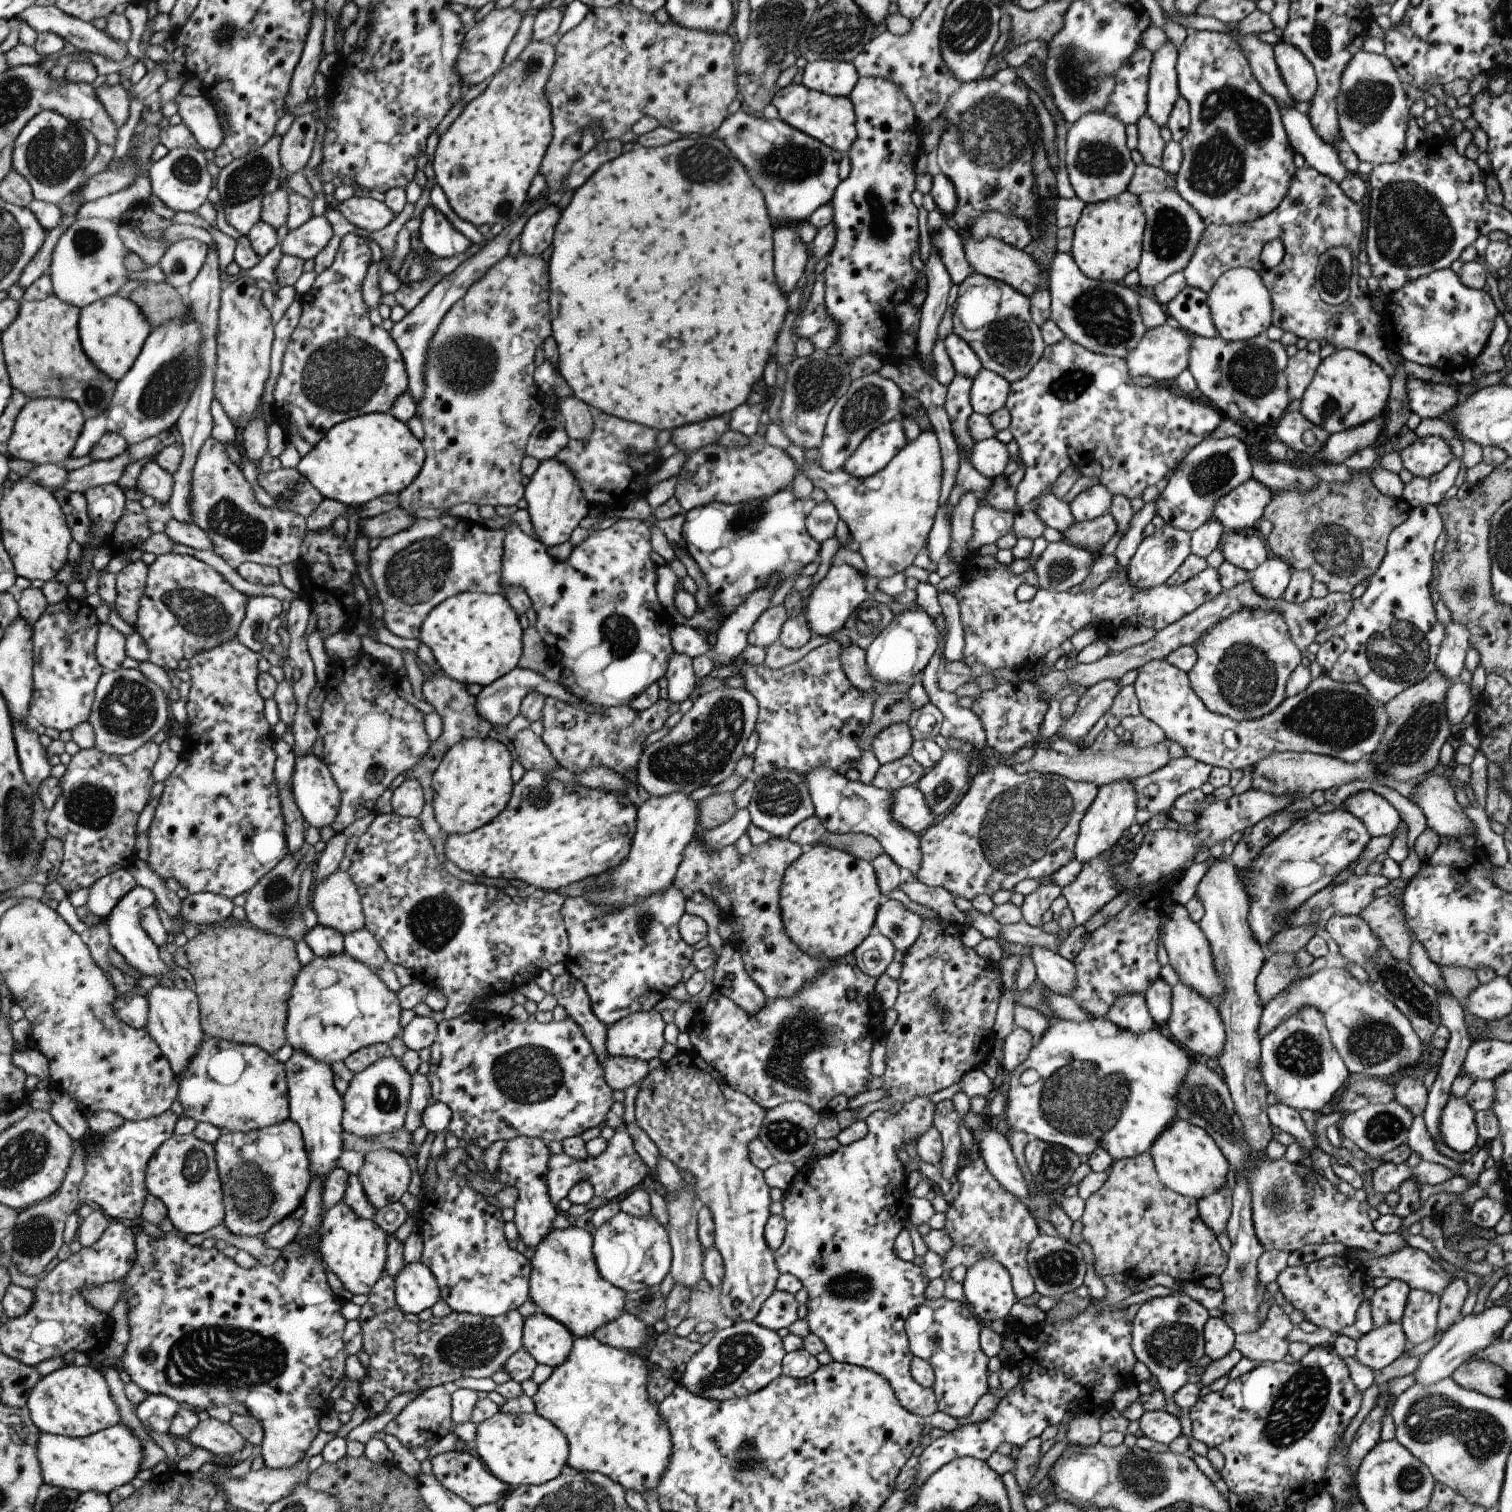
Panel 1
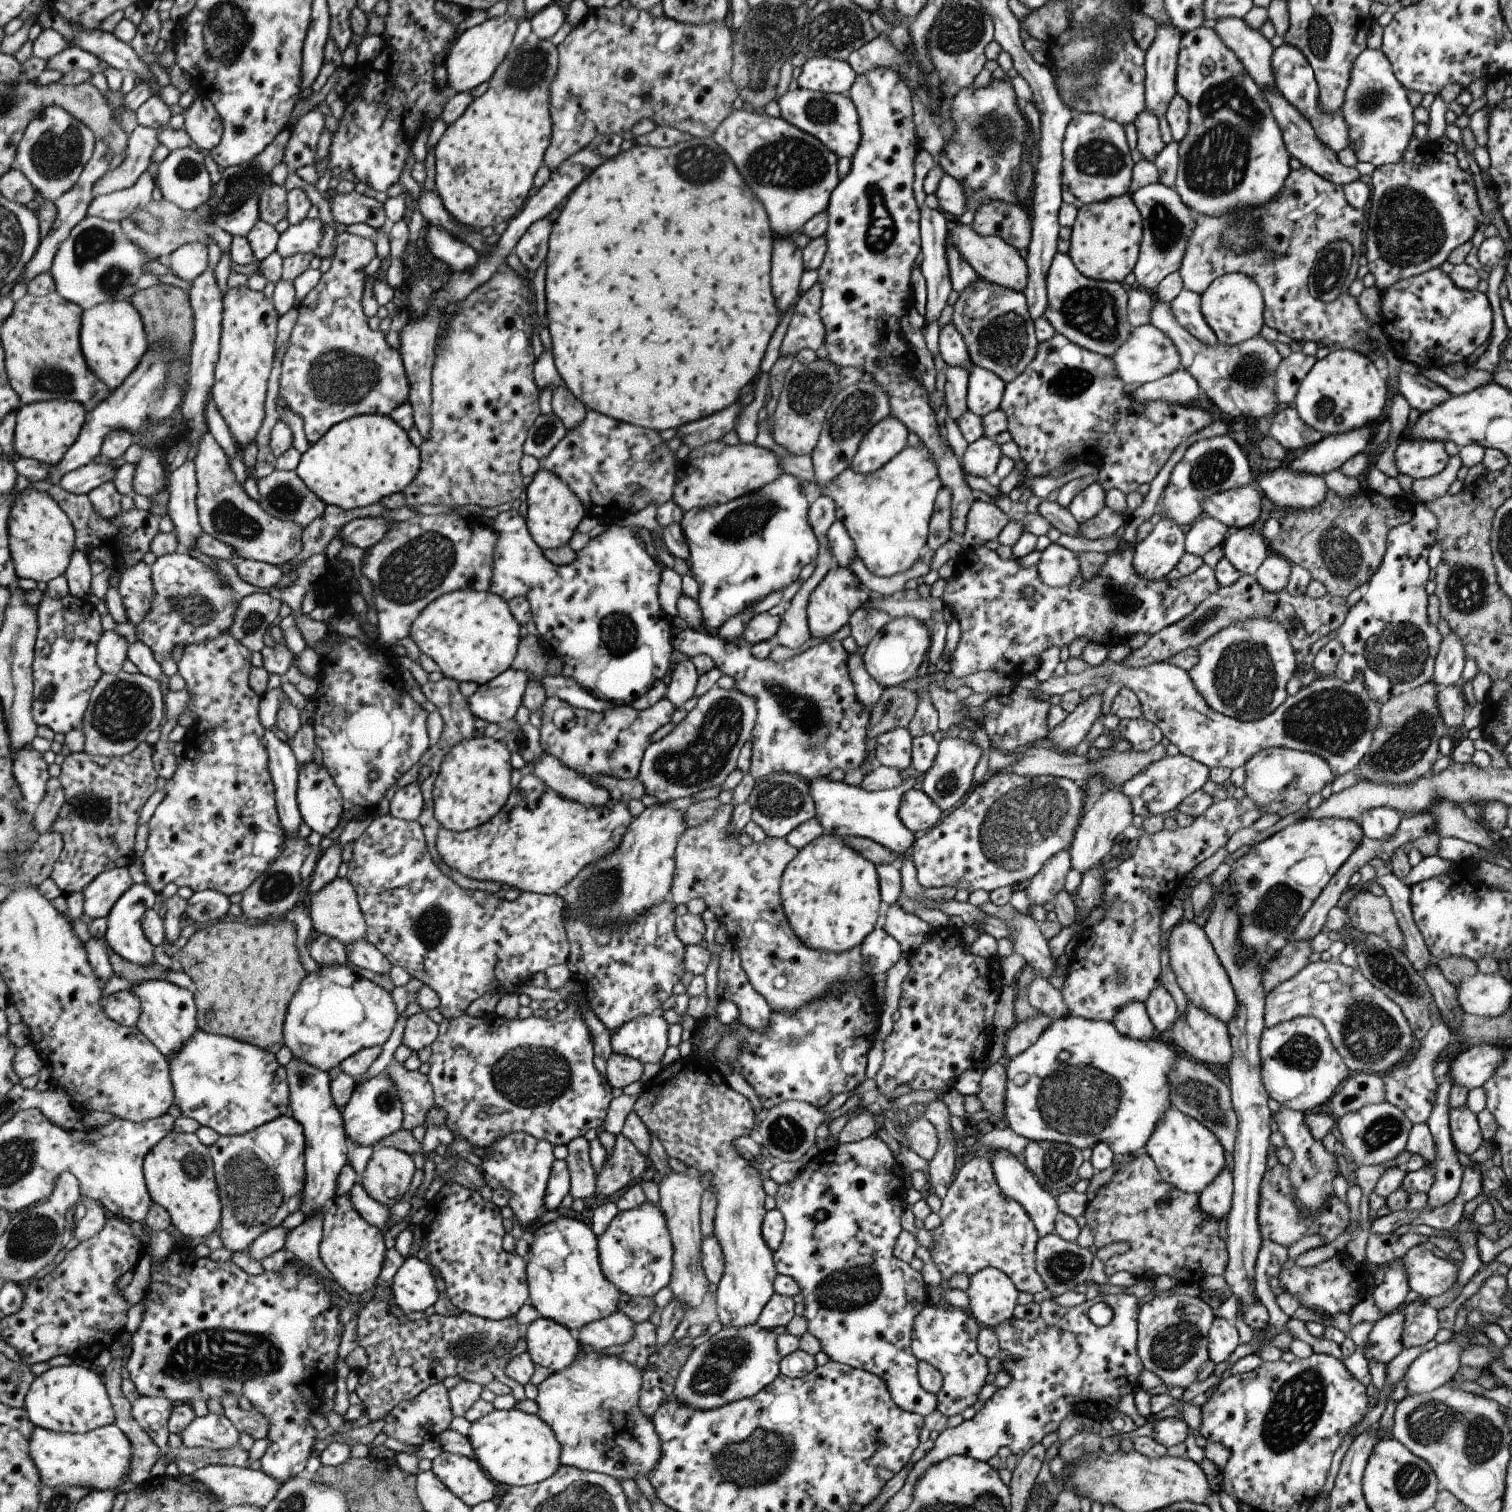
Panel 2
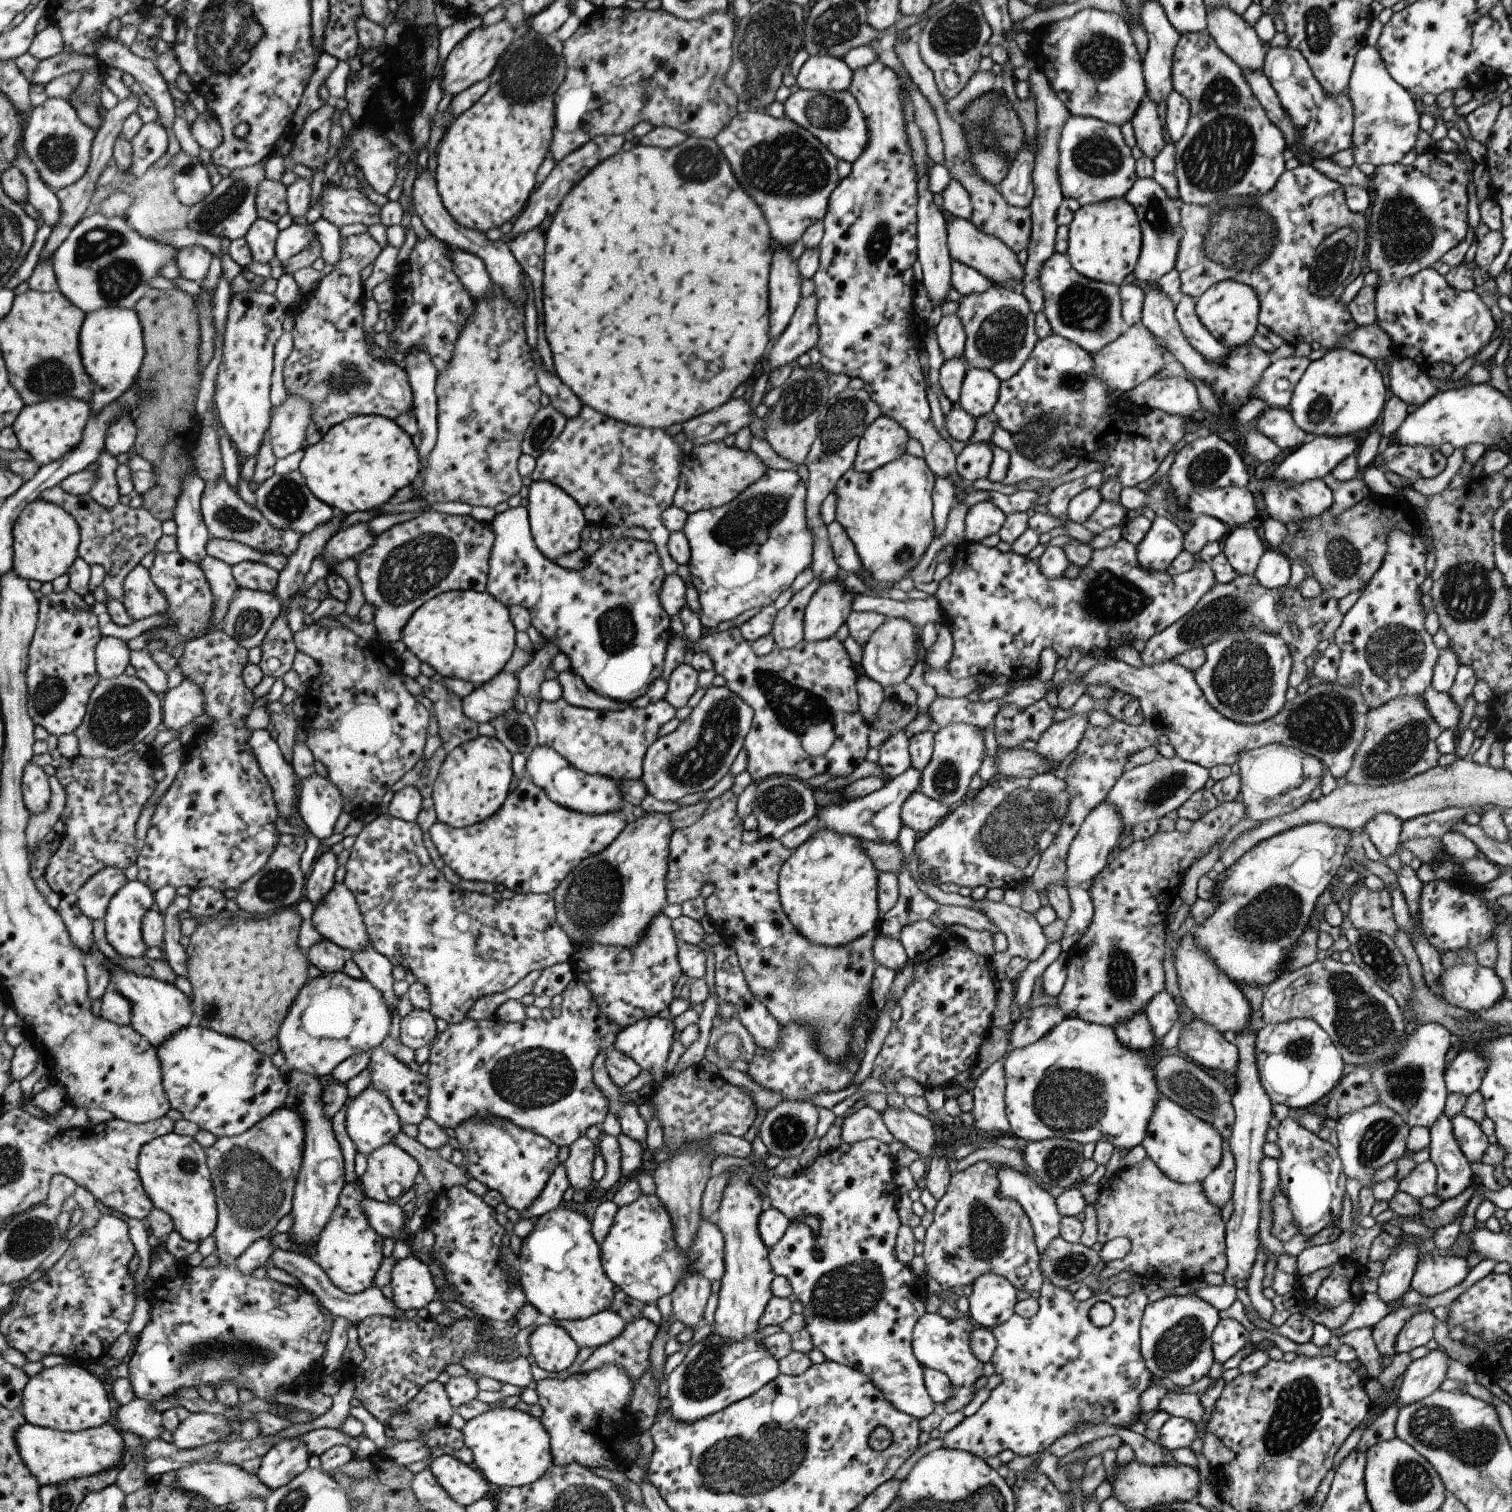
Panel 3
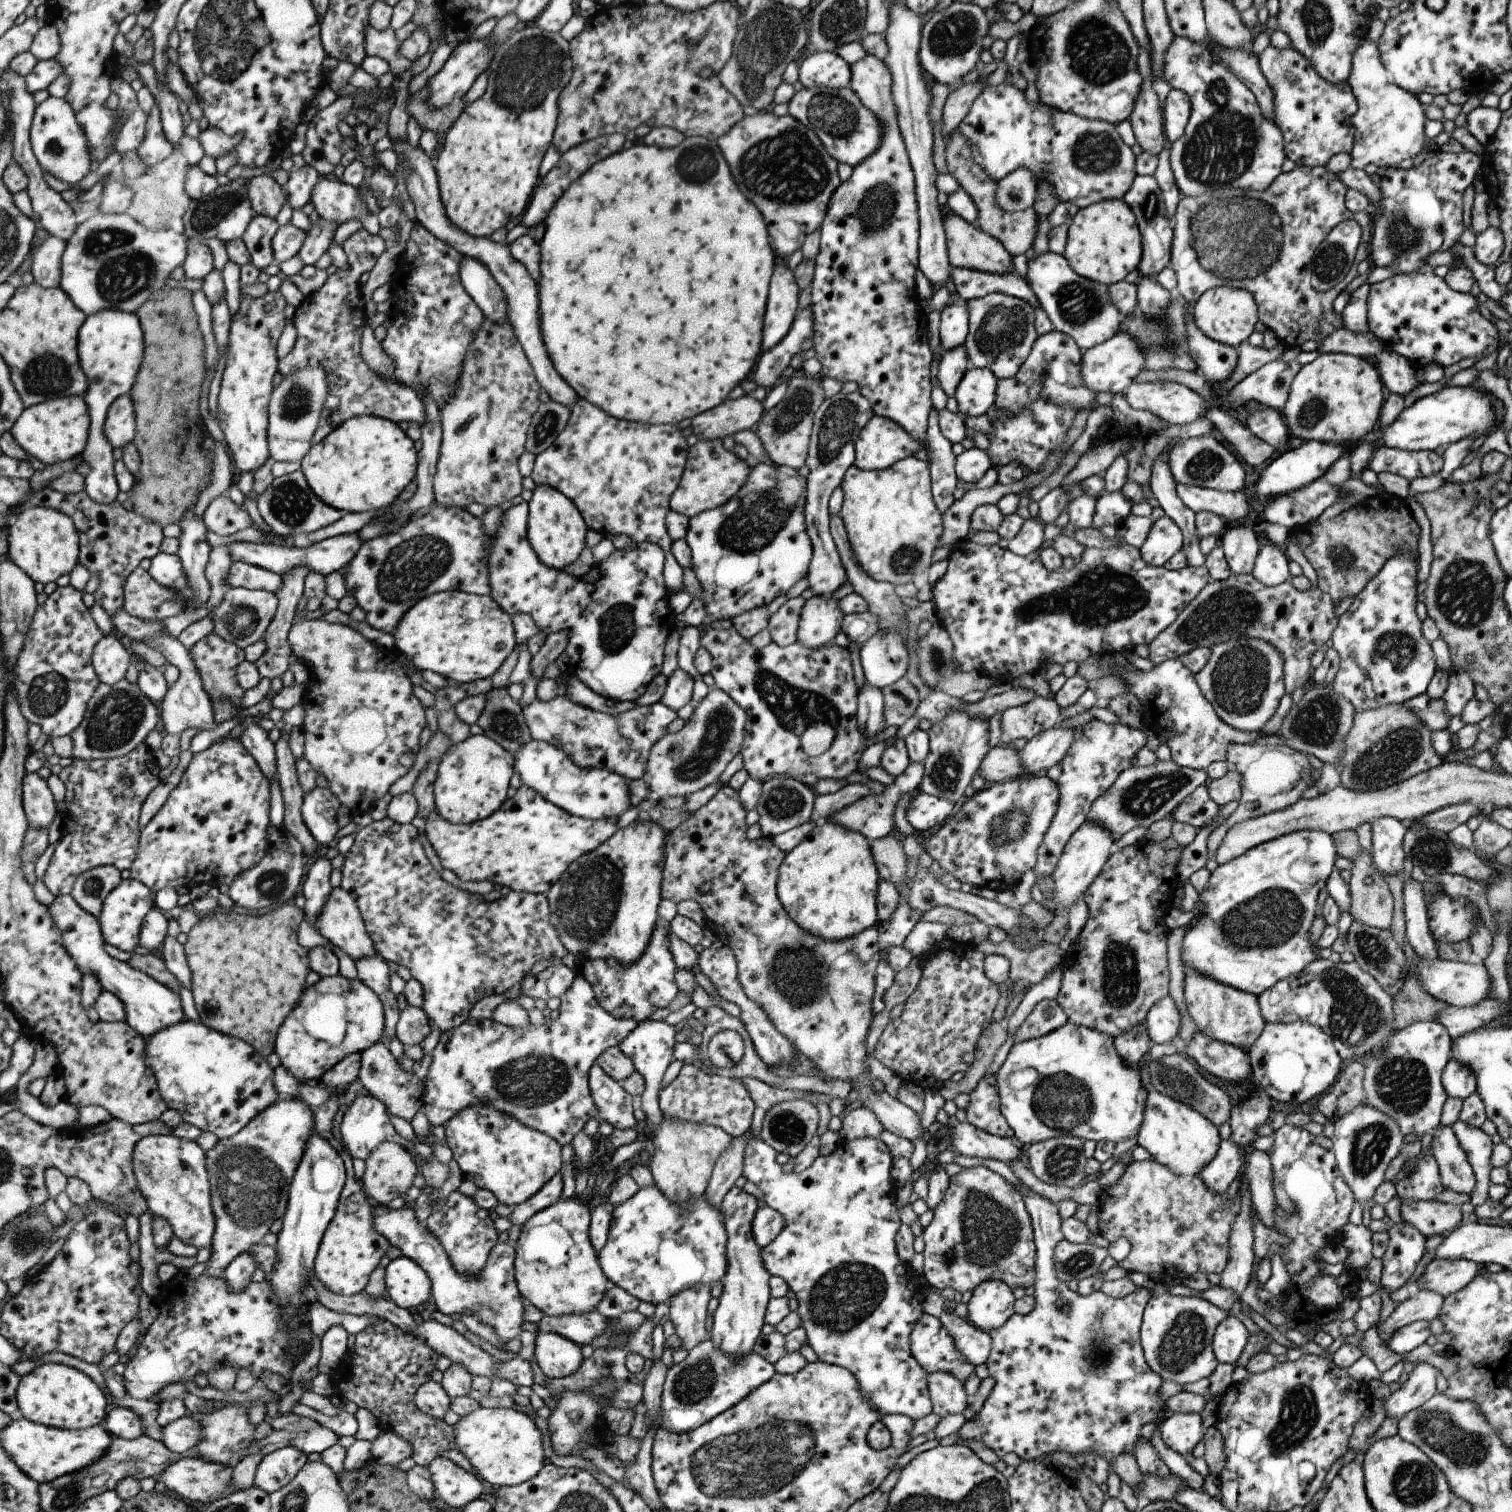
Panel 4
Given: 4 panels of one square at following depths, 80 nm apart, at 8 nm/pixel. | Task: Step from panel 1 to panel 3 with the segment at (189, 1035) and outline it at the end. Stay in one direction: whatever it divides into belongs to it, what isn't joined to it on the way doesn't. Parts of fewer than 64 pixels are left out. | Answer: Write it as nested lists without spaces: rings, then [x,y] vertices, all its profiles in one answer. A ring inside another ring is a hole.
[[[109,960],[108,967],[112,972],[112,983],[115,989],[122,992],[133,1003],[132,1025],[153,1046],[160,1047],[174,1034],[189,1027],[194,1014],[194,1007],[189,1005],[190,1002],[192,1004],[192,998],[181,992],[173,983],[124,971]]]

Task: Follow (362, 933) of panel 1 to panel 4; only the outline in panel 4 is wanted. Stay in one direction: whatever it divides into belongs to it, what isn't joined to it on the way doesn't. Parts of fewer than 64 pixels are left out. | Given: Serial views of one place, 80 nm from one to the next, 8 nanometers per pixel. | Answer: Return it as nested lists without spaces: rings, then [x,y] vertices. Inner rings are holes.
[[[367,955],[355,960],[358,971],[357,978],[370,986],[381,998],[386,1010],[386,1034],[385,1040],[396,1036],[396,1028],[400,1019],[399,1004],[397,996],[393,994],[391,986],[390,962],[381,955]]]

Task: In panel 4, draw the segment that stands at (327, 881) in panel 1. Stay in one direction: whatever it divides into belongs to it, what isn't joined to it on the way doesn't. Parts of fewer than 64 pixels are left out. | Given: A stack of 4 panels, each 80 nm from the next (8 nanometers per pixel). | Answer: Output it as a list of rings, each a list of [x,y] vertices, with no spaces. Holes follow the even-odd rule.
[[[342,886],[332,890],[329,900],[324,904],[323,910],[316,918],[316,929],[353,960],[377,954],[371,933],[367,930],[366,919],[363,918],[362,911],[358,907],[357,899],[352,891],[345,890]]]

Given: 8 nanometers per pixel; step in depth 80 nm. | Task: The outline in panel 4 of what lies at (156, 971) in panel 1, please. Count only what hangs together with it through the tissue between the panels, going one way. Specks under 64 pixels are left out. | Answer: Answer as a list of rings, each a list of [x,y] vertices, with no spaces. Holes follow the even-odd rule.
[[[125,879],[113,893],[107,897],[103,905],[103,912],[99,920],[102,924],[104,940],[121,950],[130,952],[132,955],[140,944],[143,921],[147,914],[156,906],[153,892],[144,882],[137,879]]]

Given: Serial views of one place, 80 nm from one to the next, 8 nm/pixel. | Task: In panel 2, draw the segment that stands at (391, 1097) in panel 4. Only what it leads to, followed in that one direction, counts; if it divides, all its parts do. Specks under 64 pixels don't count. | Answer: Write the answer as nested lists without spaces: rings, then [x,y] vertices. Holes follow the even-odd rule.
[[[392,1061],[386,1068],[387,1073],[400,1088],[400,1095],[404,1102],[405,1128],[413,1130],[417,1126],[424,1126],[431,1107],[435,1106],[428,1074],[409,1071],[403,1063]]]

